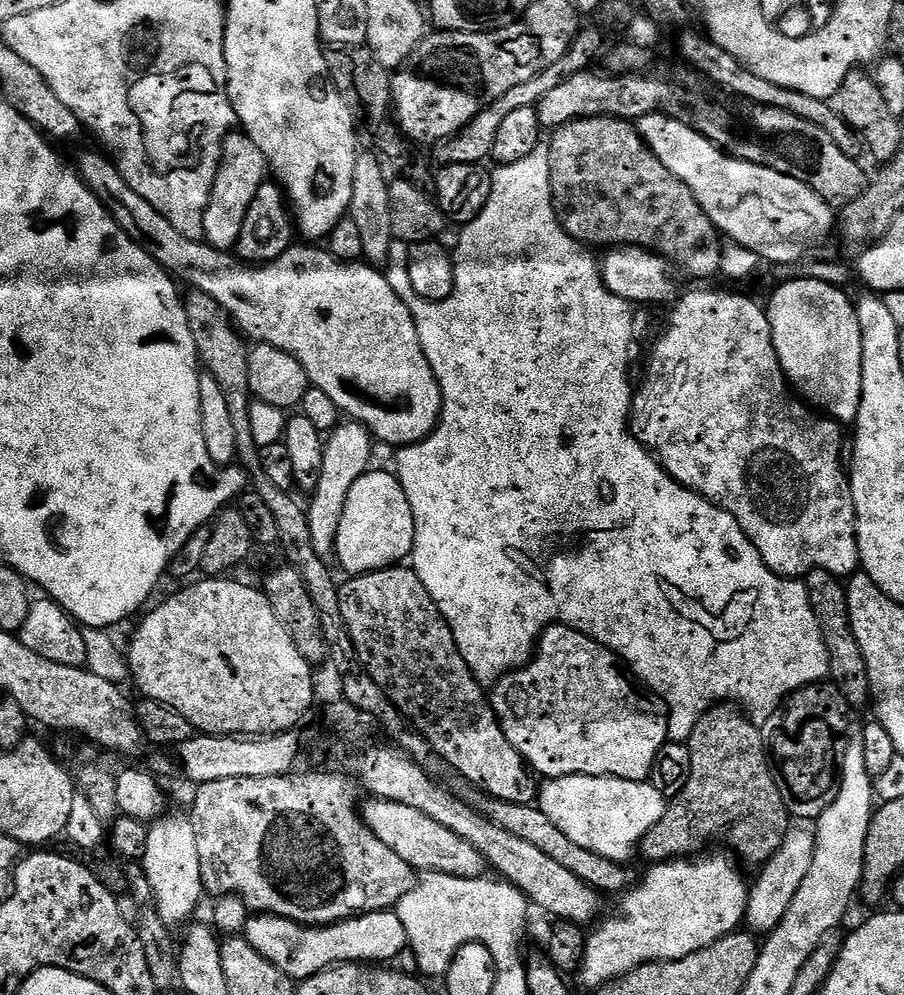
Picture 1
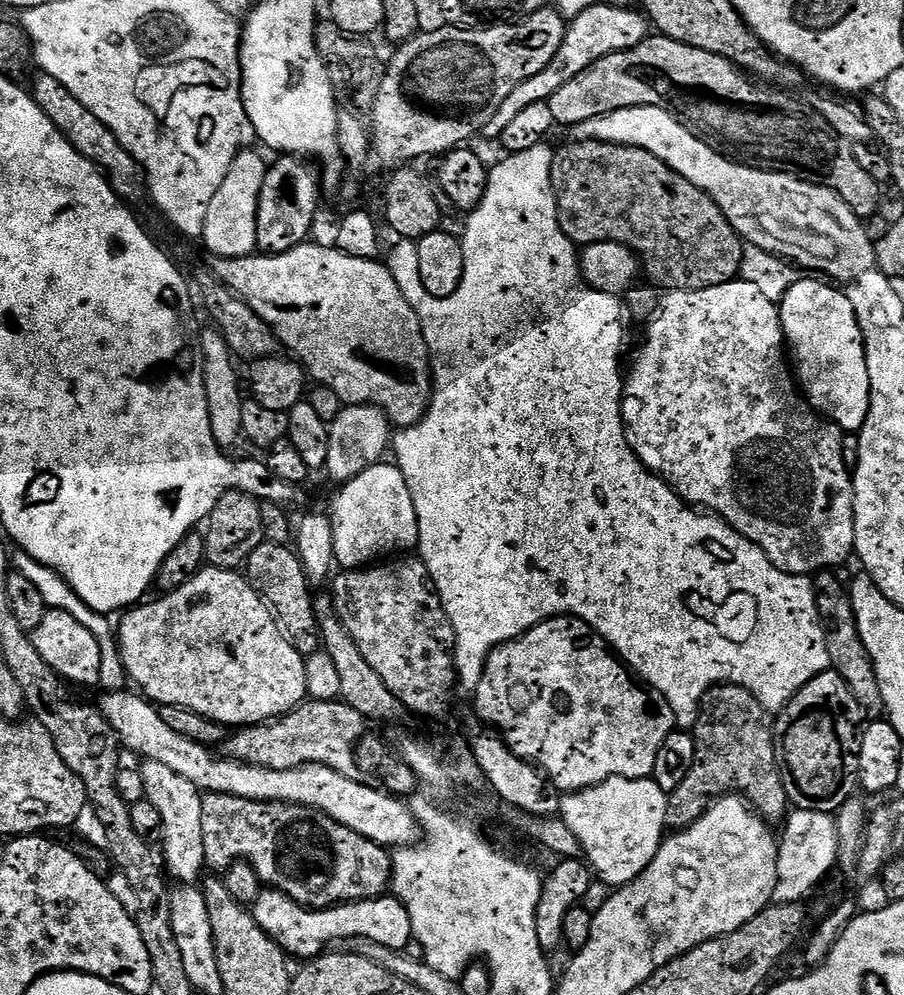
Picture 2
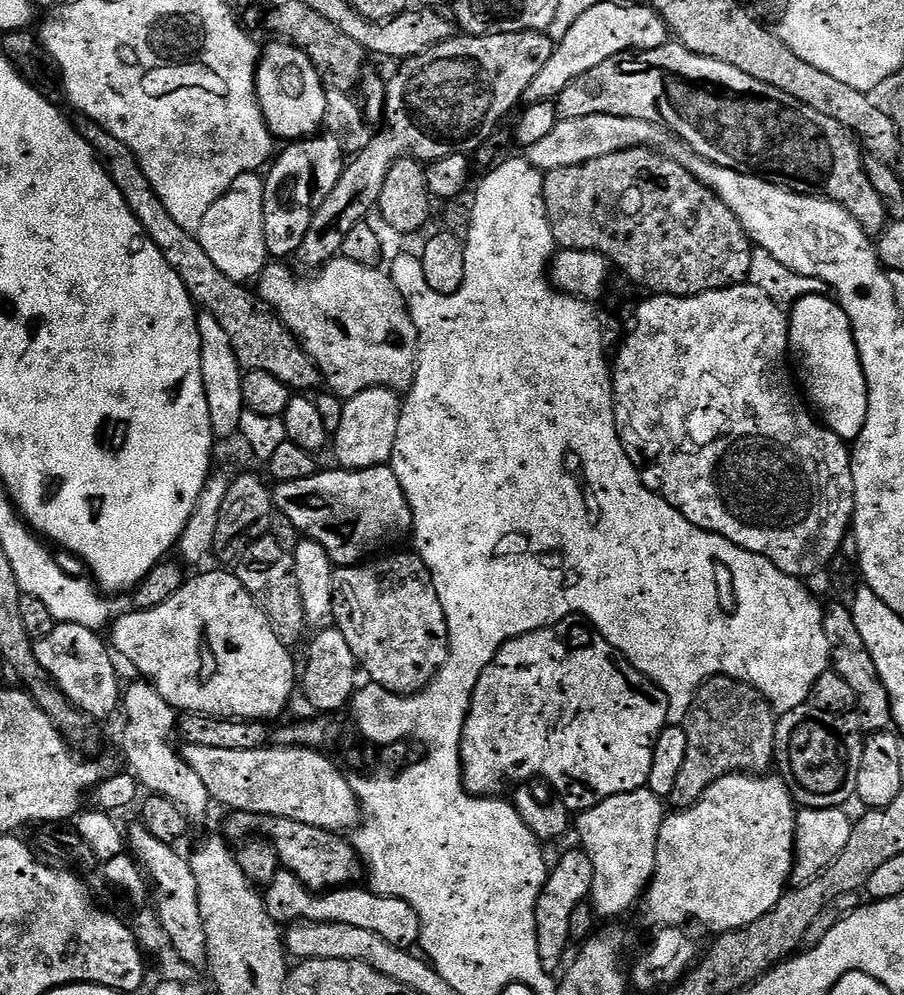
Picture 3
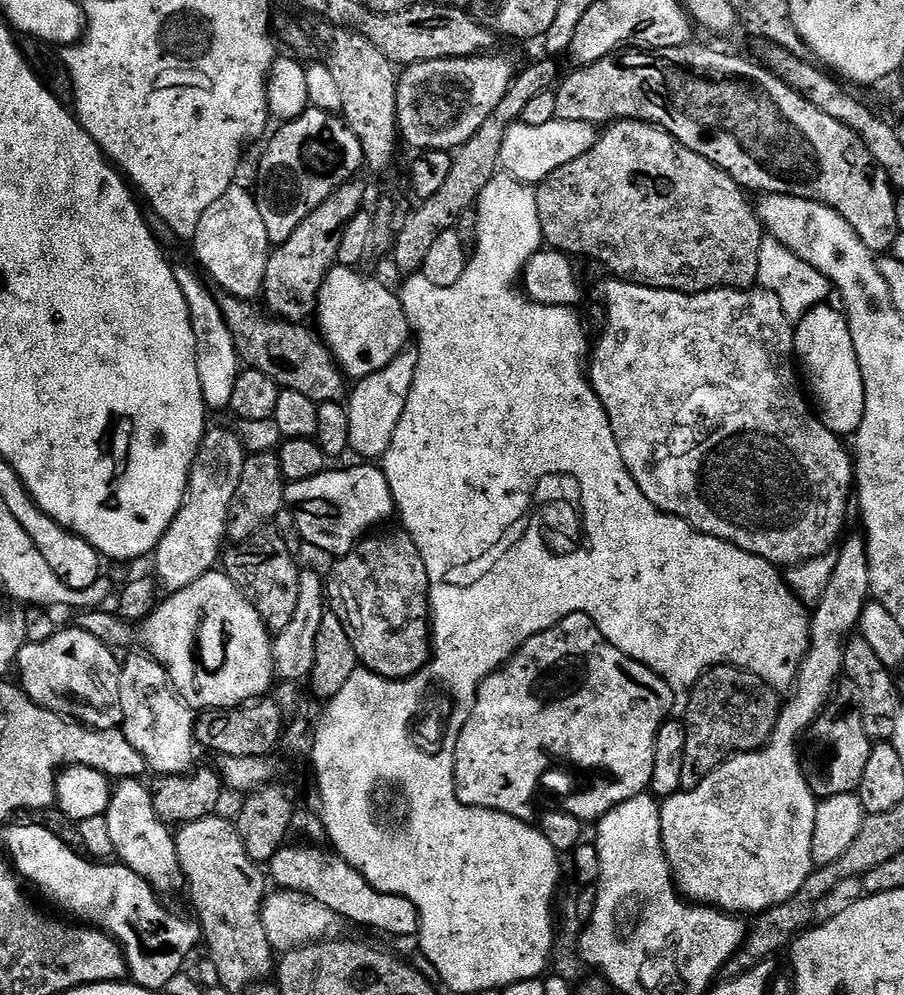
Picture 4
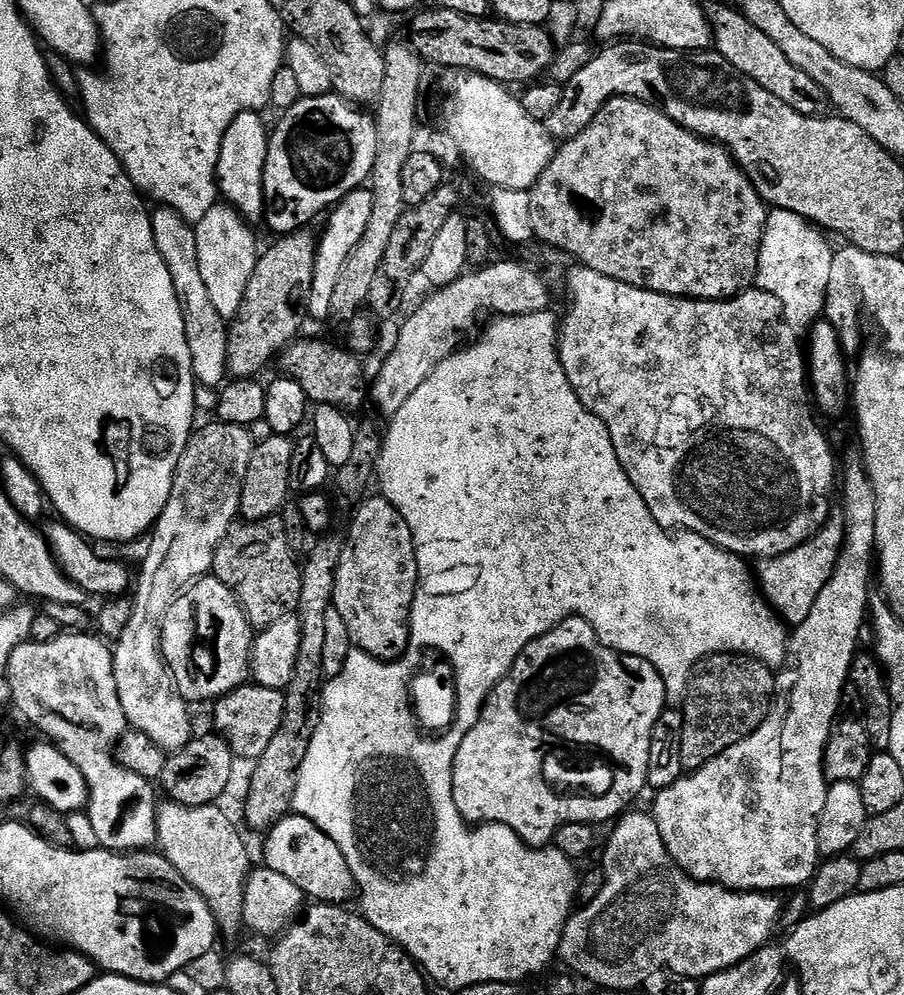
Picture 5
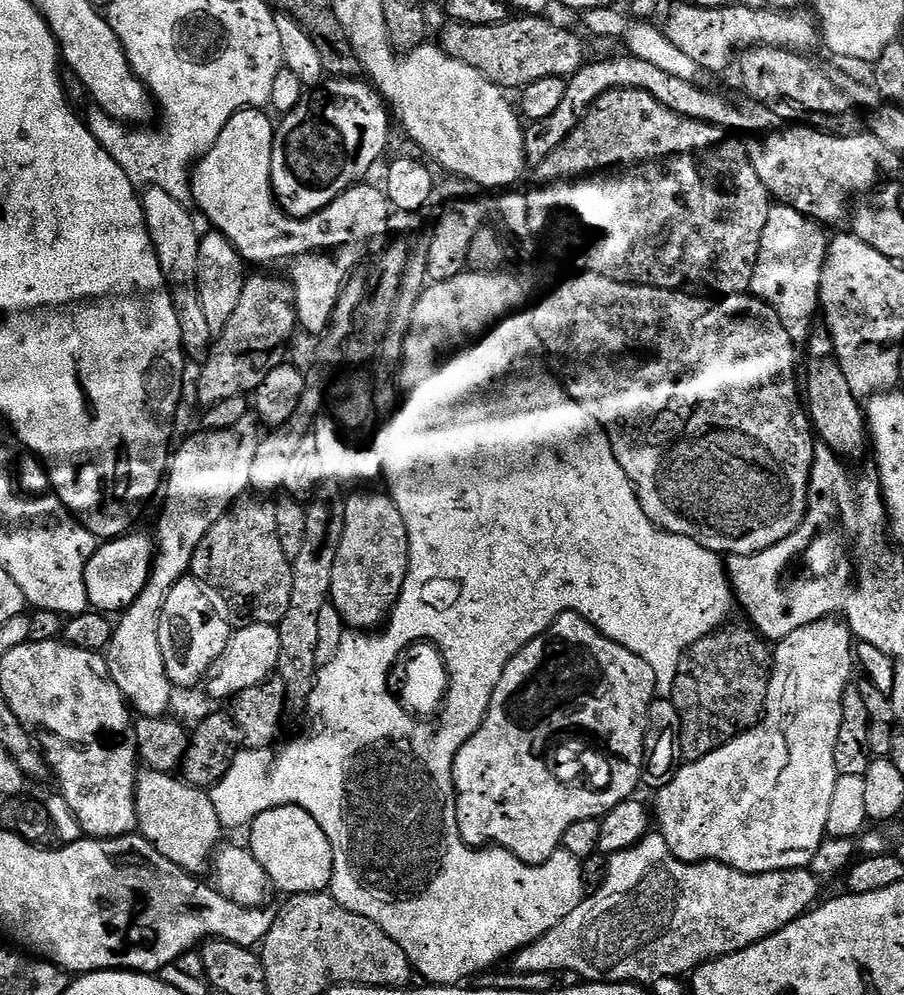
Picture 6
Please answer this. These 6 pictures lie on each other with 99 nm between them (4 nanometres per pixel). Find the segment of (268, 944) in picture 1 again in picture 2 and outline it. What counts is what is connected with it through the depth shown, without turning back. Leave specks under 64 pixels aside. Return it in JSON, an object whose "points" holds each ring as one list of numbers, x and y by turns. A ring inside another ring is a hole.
{"points":[[268,888,261,891,260,896,250,905,252,917,266,930,266,934,276,943,277,946,289,957,297,956,300,962,307,962,316,959,321,955,335,940,369,940,378,942,378,946,395,948,397,950,407,949,407,944,413,943,412,923,410,914,402,901,397,900,391,894,377,896,375,900,353,900,346,904,337,904,335,908,303,908,294,898,290,898,285,892,280,892,277,888]]}

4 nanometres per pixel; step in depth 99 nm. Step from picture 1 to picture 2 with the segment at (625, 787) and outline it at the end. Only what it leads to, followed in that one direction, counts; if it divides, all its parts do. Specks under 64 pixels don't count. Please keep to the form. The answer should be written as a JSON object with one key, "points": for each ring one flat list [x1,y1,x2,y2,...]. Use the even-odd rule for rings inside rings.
{"points":[[612,776,606,782,584,788,581,792,567,793,560,801,558,816,574,832,575,838,578,838,583,855,591,871,598,877,599,883,601,880,602,883,609,884,609,889,615,890,638,878,638,874,642,874,642,870,650,866,654,854,658,854,666,835,668,797,651,777,630,779]]}

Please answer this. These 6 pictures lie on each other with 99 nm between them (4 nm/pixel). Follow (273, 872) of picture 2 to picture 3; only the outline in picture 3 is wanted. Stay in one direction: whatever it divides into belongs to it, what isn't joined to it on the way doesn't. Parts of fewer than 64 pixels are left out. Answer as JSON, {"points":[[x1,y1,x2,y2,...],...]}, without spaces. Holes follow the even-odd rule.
{"points":[[232,812,228,824,236,832,252,834,256,824,260,824,259,835,267,838,276,851,276,859,287,871,300,879,313,892,323,892,349,883,348,880,358,869,358,857,355,848,343,835,327,832,314,826,306,826,302,822,294,822,281,816,256,817,253,812]]}

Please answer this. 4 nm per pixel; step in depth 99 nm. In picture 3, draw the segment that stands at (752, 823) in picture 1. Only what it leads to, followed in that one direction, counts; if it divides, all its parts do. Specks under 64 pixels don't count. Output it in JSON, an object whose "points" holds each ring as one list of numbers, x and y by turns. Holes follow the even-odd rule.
{"points":[[711,676,710,679,705,680,701,684,695,696,692,697,692,707,687,709,686,716,688,716,688,724,685,723,683,725,683,730,686,734,686,756,682,762,682,768,678,770,678,780,674,782,674,790,670,797,670,803,673,804,671,806,673,809,679,810,681,808,688,808,692,804,697,804,703,792,718,778,733,774,764,774,773,767,776,754,776,721,778,716,777,713,773,712,771,704,764,699,764,695,758,690,754,690,750,685,743,684,741,680,735,680,729,676]]}

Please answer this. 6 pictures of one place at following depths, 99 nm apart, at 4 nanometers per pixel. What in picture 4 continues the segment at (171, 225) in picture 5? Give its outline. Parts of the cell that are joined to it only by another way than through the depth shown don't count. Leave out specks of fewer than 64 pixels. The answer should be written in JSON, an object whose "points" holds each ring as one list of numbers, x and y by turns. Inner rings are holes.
{"points":[[177,267,174,273,188,307,189,324,192,327,192,339,196,350,196,377,204,395,205,405,209,409,227,409,238,375,236,343,232,340,230,330,224,321,224,315,220,313,217,297,215,295,212,297,200,285,199,278,190,269]]}

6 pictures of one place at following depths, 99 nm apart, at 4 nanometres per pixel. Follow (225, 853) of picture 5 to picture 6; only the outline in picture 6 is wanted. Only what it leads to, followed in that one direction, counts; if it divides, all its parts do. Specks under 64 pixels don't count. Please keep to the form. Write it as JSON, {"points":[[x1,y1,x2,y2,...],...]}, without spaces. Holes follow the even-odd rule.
{"points":[[144,770,137,775,136,827,139,835,156,847,158,854,170,858,170,862,183,872,193,874,200,874,207,864,209,867,221,843,220,819,211,795,205,789,185,784,183,779,166,772]]}

